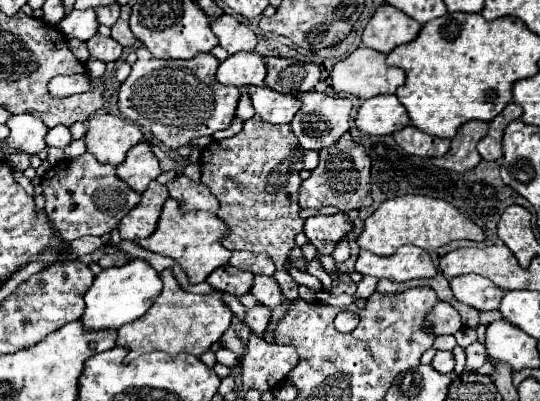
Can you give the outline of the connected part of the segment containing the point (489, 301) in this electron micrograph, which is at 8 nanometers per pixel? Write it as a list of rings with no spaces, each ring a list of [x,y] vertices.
[[[459,275],[451,279],[451,289],[457,301],[471,305],[479,311],[499,309],[499,303],[505,295],[503,289],[493,285],[489,279],[481,275]]]

